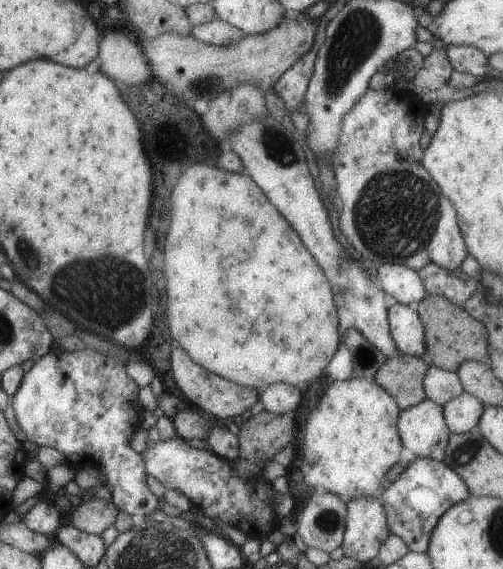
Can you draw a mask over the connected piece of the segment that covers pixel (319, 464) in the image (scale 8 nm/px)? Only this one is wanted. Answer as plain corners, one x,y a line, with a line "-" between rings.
355,377
349,379
348,381
338,381
334,380
332,384
329,384
324,391
323,396
319,397
317,403
317,408
309,418
307,419
307,425
305,425
305,435
304,435
304,444
302,447
303,455
303,465
301,465
301,473
303,473
303,479
305,482
315,488
323,487
325,491
337,495
343,502
347,503
351,499
357,499
357,497
376,497
378,494
385,490
387,487
390,487
389,481
387,481
387,471
399,461
401,456
401,451
404,449
404,446
401,443
401,437
399,436
398,431
398,418
399,418
399,407
395,402
395,399
389,394
389,391
386,391
374,378
367,377

